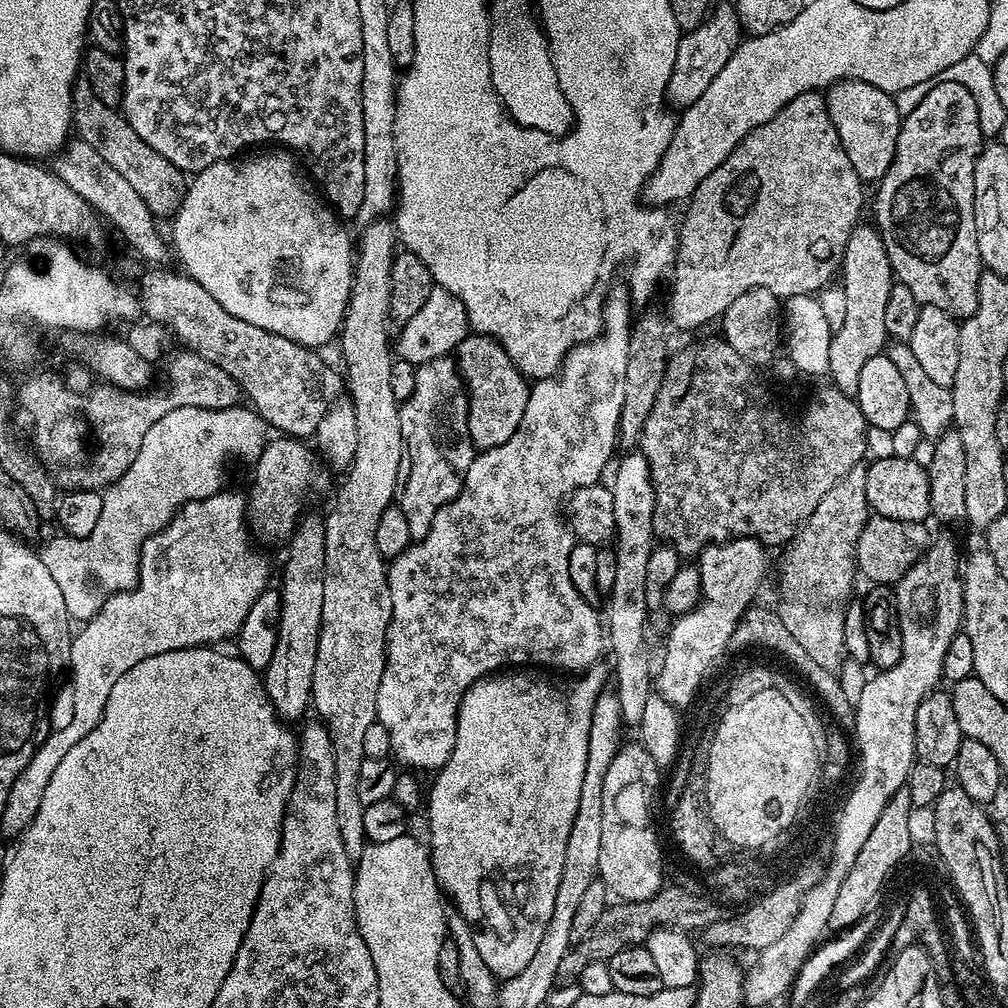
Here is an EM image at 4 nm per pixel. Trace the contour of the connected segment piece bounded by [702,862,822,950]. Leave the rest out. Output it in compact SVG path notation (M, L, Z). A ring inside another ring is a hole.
M808 862L808 864L801 867L798 871L797 878L793 884L788 884L788 888L780 888L779 890L770 890L769 892L763 893L759 897L760 900L757 904L752 904L749 908L744 908L741 912L736 912L732 917L722 918L718 922L710 922L708 926L702 929L702 937L709 944L709 949L712 950L728 950L728 947L732 948L753 948L753 950L759 950L766 946L771 946L772 943L778 942L778 938L782 938L782 934L786 934L786 930L790 930L790 926L794 922L796 915L800 910L801 903L804 899L804 893L808 889L813 888L816 885L817 880L820 879L822 872L818 867L815 868L815 863Z

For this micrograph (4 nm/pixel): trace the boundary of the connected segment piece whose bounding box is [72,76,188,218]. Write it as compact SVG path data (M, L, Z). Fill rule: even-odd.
M83 76L77 77L76 84L72 88L72 123L77 137L87 142L111 168L124 176L154 217L175 215L187 192L187 175L172 162L167 162L166 158L158 154L153 147L144 143L144 148L134 148L136 135L134 128L128 125L128 132L118 132L118 122L125 121L119 109L107 106L94 94L87 79ZM150 152L156 152L158 158L156 164L150 164Z

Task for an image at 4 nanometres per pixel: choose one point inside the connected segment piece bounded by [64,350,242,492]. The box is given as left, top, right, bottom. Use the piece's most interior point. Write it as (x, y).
(190, 380)

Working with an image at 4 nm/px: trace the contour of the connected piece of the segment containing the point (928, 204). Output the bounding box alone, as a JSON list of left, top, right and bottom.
[874,78,982,322]

